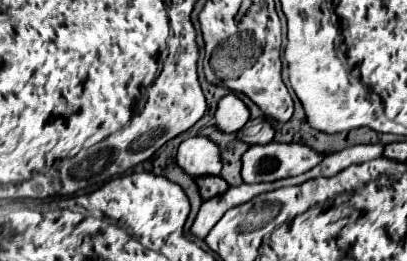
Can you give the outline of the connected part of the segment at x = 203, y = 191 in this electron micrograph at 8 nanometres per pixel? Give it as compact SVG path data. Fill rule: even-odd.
M199 177L199 179L195 179L195 183L199 187L201 199L211 199L229 189L229 185L221 177Z

